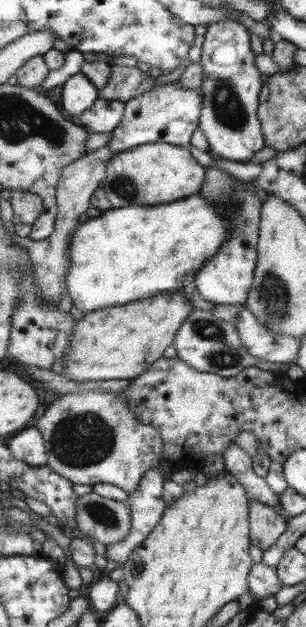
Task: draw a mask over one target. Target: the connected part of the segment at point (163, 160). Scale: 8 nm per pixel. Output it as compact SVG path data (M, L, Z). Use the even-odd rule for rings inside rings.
M157 142L119 152L109 162L102 187L113 208L156 206L200 193L206 178L207 168L190 154L188 148Z

